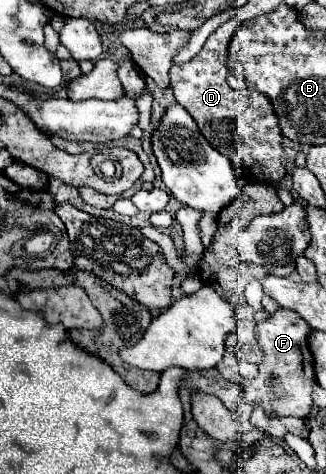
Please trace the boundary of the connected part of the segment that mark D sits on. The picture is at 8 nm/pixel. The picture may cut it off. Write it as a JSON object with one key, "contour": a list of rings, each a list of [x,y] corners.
{"contour":[[[231,19],[227,23],[223,23],[213,35],[209,35],[209,39],[205,41],[203,49],[187,63],[181,65],[173,65],[169,75],[171,75],[171,89],[173,95],[177,99],[177,103],[181,107],[185,107],[193,119],[197,121],[197,125],[201,127],[201,133],[205,135],[205,139],[223,155],[229,155],[233,159],[233,165],[243,171],[243,175],[247,175],[249,181],[267,181],[273,179],[273,185],[279,187],[281,179],[287,173],[287,159],[285,159],[285,151],[283,151],[283,135],[279,129],[279,119],[273,111],[273,105],[269,103],[269,99],[257,91],[246,88],[243,92],[235,91],[229,83],[227,83],[227,75],[229,75],[229,43],[233,39],[235,29],[241,25],[241,19]]]}

